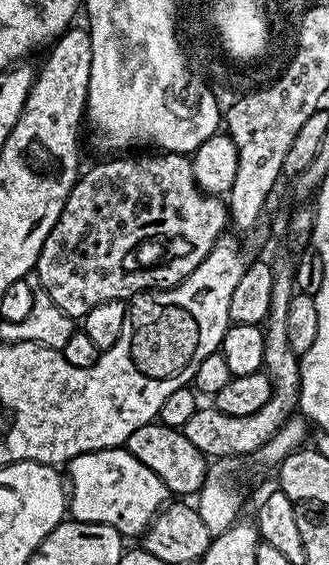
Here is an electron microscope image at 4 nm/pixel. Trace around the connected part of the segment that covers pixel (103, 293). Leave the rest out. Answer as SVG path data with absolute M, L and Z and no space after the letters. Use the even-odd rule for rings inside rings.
M166 151L164 153L141 153L138 155L141 155L138 159L109 157L106 158L109 159L106 163L97 163L89 172L86 170L71 189L66 204L63 205L62 215L59 217L58 223L51 229L50 235L42 245L42 251L39 253L35 268L35 276L37 275L38 279L36 282L39 284L40 290L45 291L51 297L51 301L55 301L55 305L59 305L59 309L63 309L63 313L74 321L84 320L85 315L91 313L91 309L95 309L95 305L103 305L103 301L111 301L112 299L128 301L133 296L138 295L140 291L178 287L188 275L195 273L195 269L199 269L203 257L207 257L207 253L211 253L213 246L217 244L222 235L226 234L227 228L230 226L231 220L226 200L215 195L206 195L197 186L193 172L193 161L188 154Z

